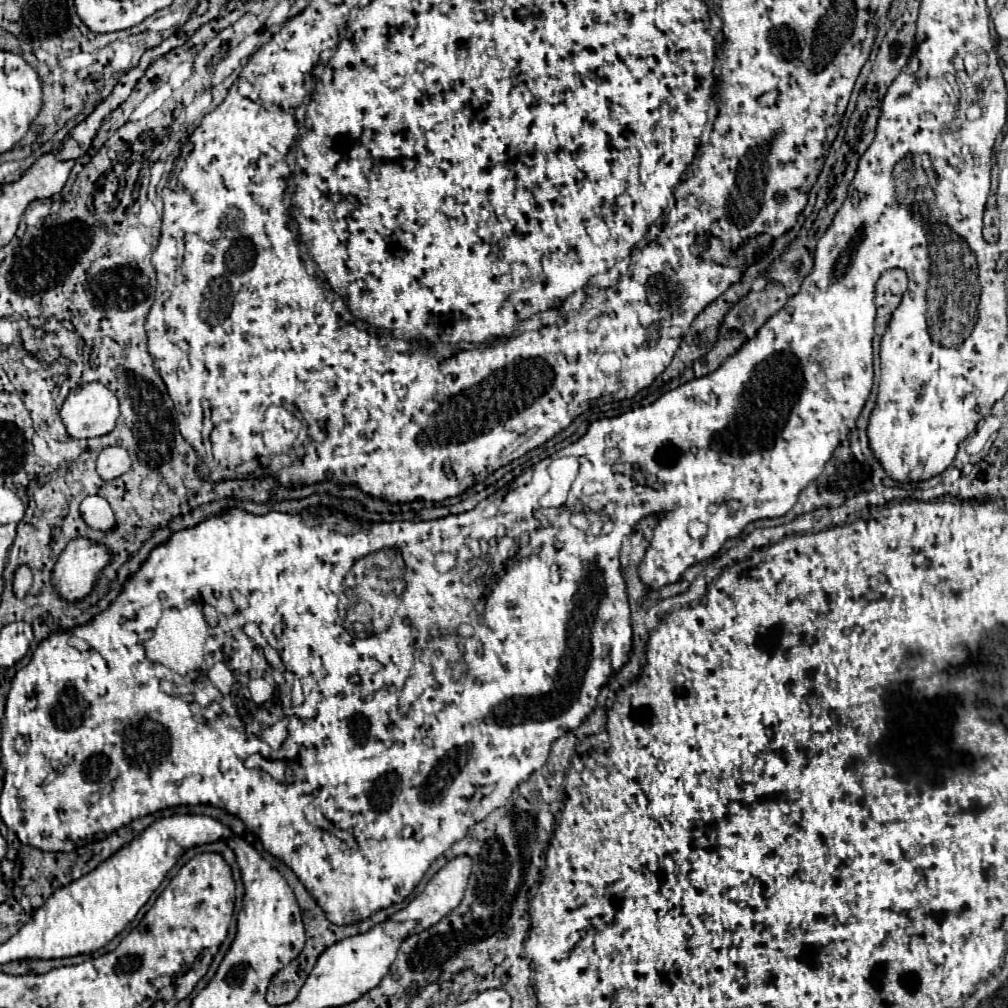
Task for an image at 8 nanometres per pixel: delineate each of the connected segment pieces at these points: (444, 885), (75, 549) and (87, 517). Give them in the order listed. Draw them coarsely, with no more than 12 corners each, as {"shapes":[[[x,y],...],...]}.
{"shapes":[[[449,860],[395,922],[417,932],[459,906],[473,860]],[[73,538],[55,568],[55,592],[79,602],[93,592],[109,546]],[[103,496],[81,502],[83,520],[105,532],[115,524],[113,510]]]}

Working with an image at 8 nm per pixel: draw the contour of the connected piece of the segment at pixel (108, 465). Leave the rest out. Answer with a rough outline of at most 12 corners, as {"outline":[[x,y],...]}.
{"outline":[[105,448],[97,458],[97,474],[113,480],[129,470],[123,448]]}

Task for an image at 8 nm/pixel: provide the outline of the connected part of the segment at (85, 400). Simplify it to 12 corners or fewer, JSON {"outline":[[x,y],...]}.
{"outline":[[99,382],[73,388],[61,420],[73,438],[109,434],[117,396]]}

